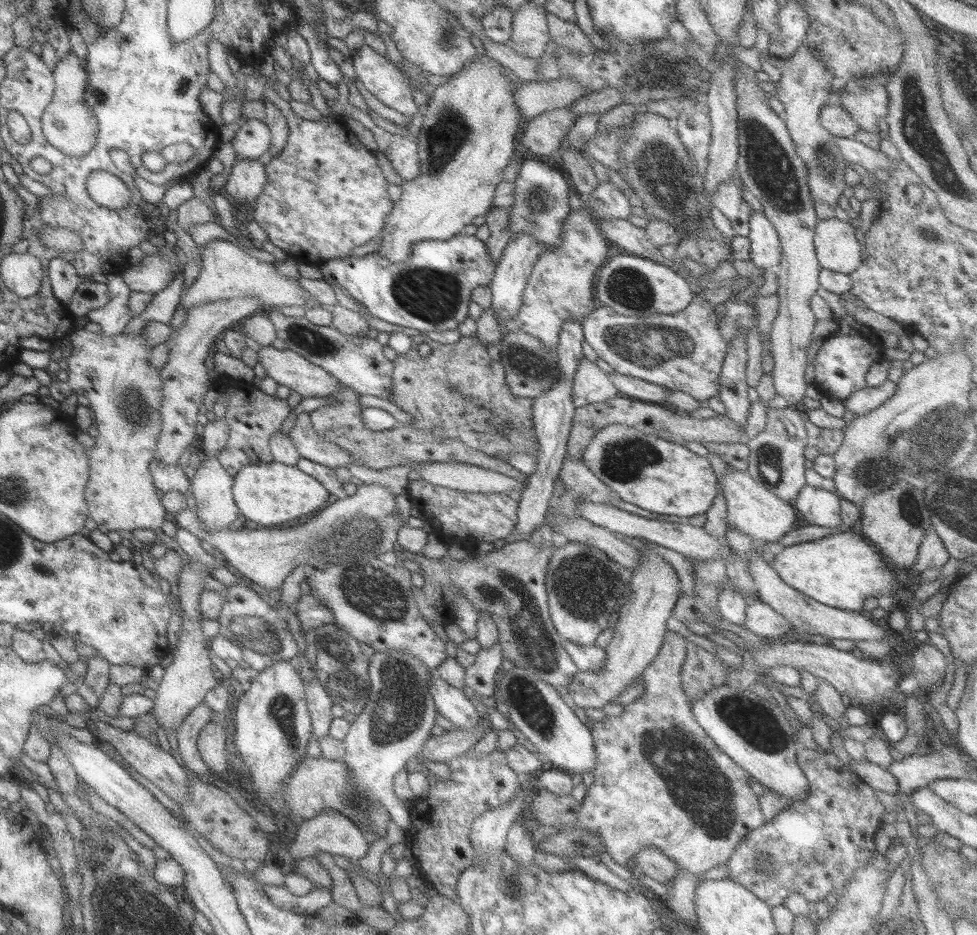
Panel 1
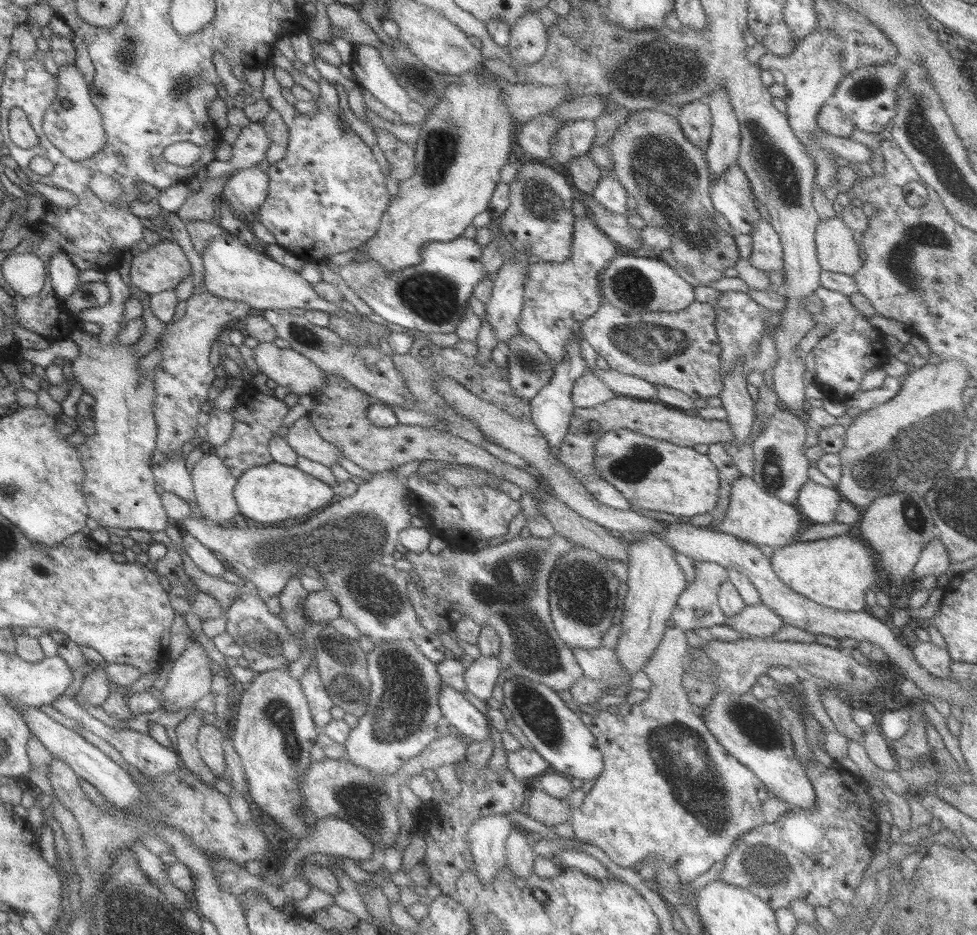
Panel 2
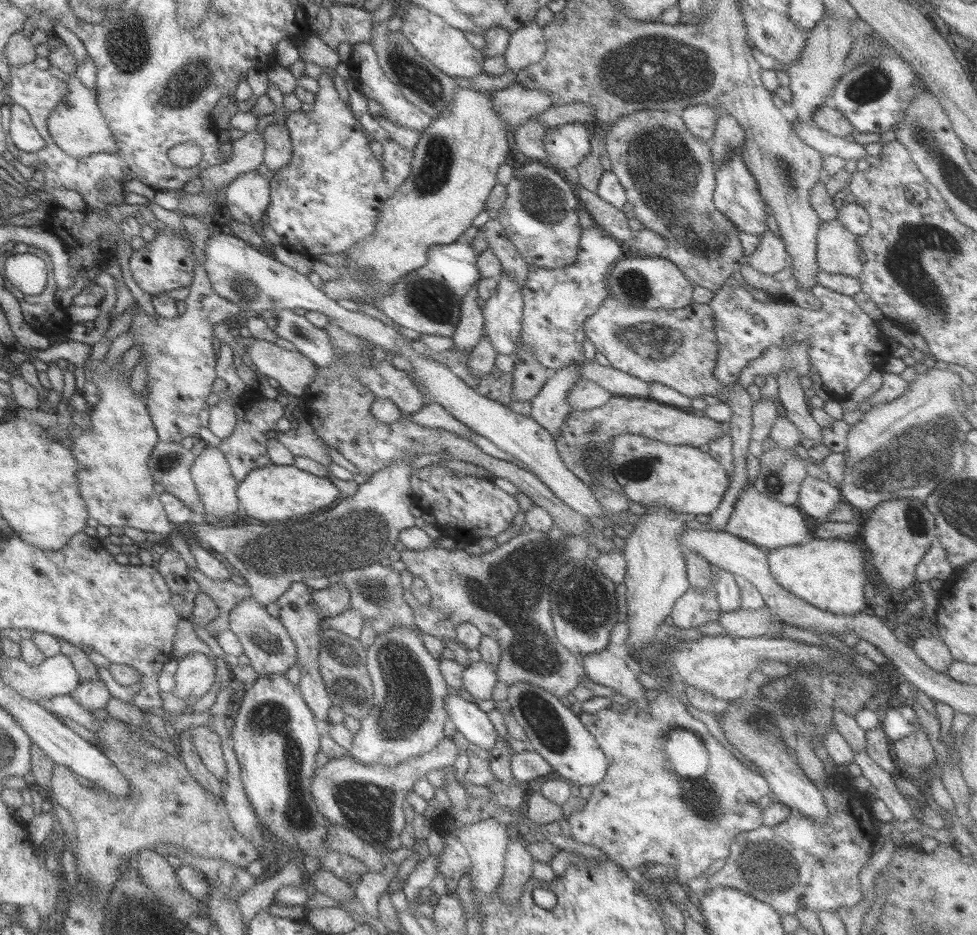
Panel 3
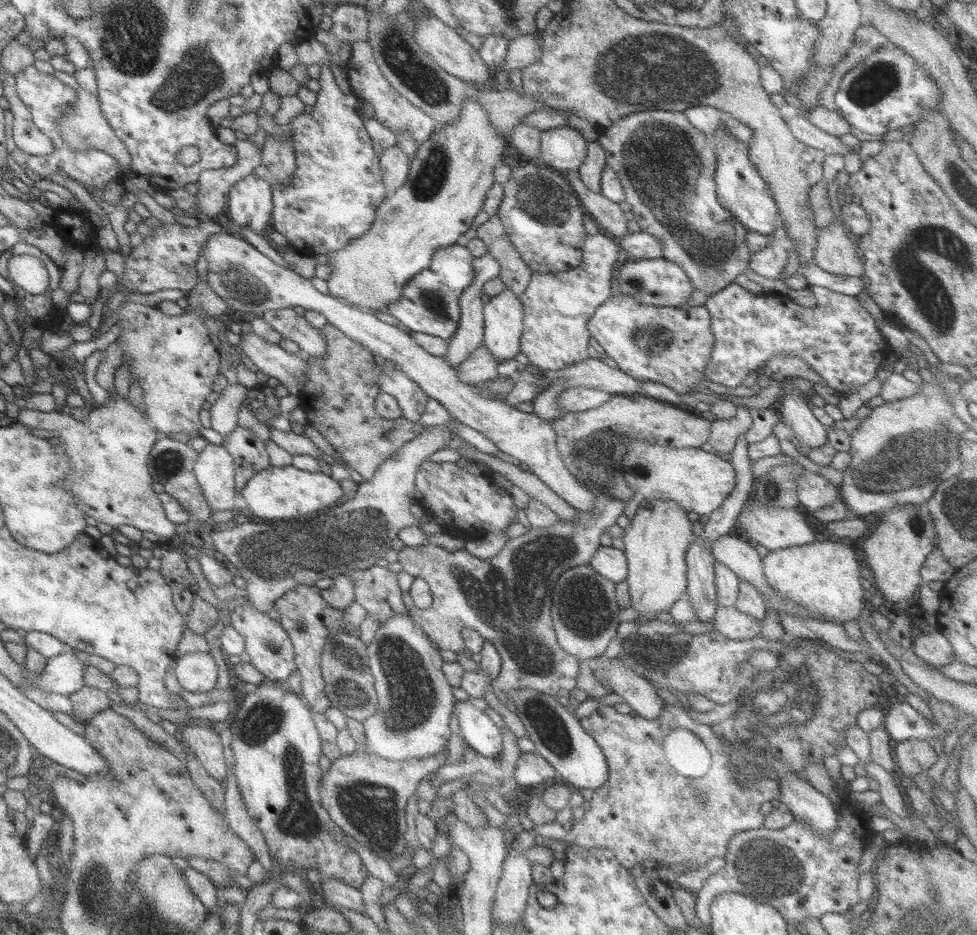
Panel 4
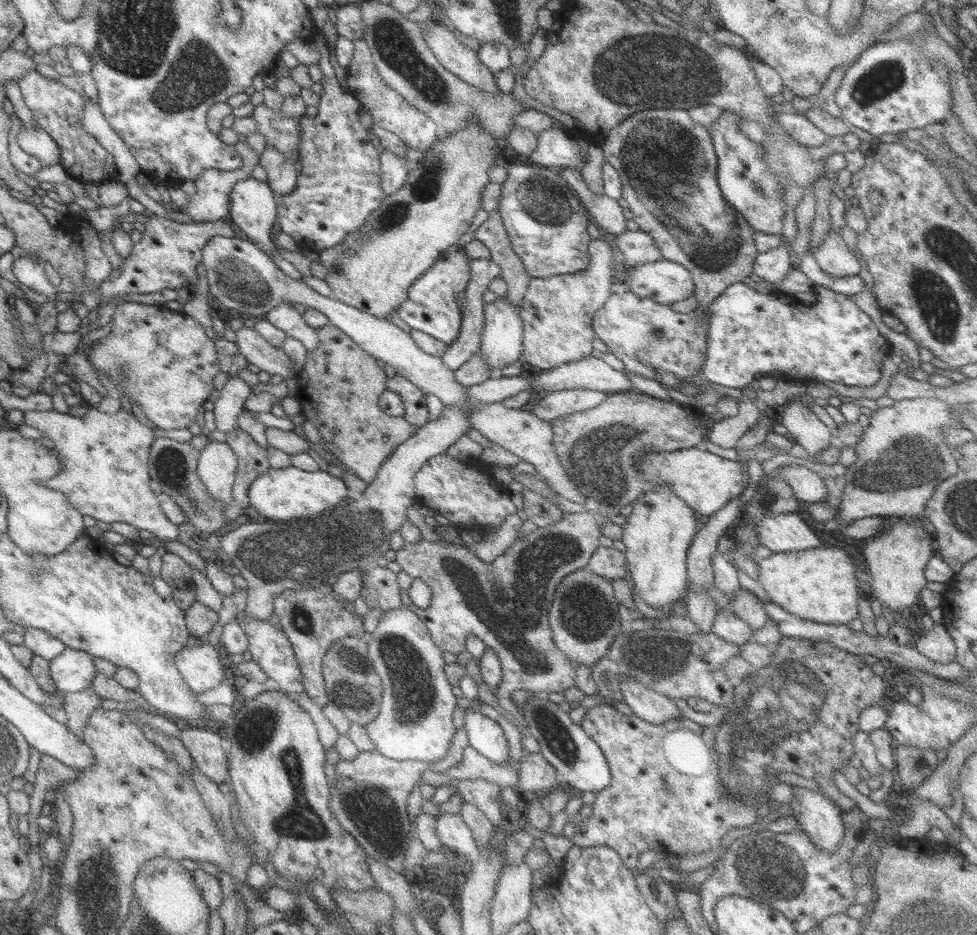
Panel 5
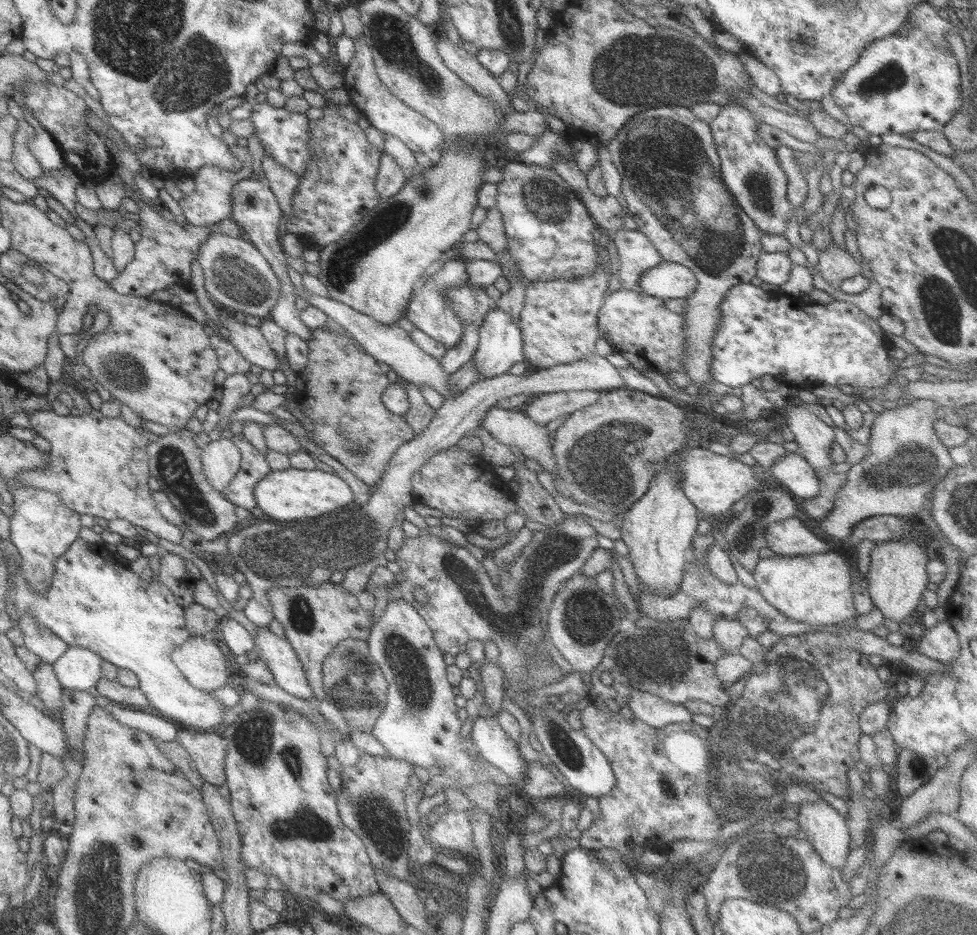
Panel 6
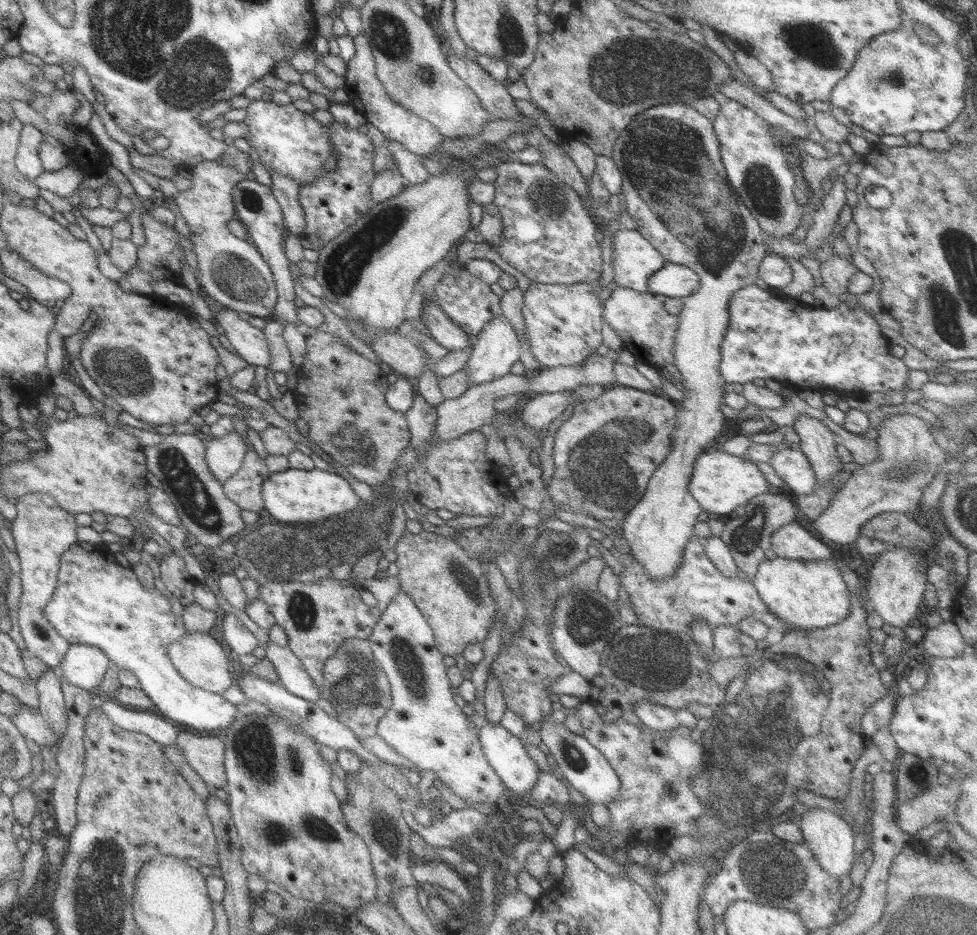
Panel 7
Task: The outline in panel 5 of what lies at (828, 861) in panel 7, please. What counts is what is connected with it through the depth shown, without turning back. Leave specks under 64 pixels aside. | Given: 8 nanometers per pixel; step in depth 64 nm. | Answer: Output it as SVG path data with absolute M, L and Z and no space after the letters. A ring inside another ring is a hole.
M789 785L793 797L789 806L792 817L799 830L807 835L819 850L826 854L836 852L843 838L841 811L826 797L813 791Z

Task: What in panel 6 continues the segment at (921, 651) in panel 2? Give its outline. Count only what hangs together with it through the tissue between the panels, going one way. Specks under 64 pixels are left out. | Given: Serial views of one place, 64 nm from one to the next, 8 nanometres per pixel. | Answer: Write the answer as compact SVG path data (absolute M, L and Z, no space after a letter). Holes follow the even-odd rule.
M946 620L924 629L918 642L917 652L940 663L951 662L960 651L957 635Z

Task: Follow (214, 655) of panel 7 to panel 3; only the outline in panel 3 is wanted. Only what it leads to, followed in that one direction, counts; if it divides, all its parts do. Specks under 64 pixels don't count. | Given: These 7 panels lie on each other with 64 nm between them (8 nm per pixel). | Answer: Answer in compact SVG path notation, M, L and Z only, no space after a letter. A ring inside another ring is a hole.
M194 652L185 654L176 661L175 685L171 691L173 695L184 701L187 697L199 698L212 688L215 666L209 657Z

